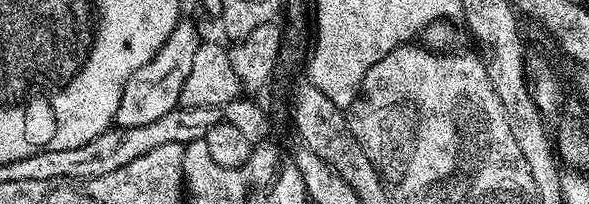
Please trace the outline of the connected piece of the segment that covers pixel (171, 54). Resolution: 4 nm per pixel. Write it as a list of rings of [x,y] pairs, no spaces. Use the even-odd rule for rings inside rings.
[[[179,21],[176,29],[164,41],[164,45],[156,53],[152,61],[148,61],[128,81],[120,99],[120,109],[116,111],[115,124],[119,127],[148,125],[164,117],[164,113],[172,113],[172,109],[182,102],[184,81],[188,81],[188,73],[192,69],[192,61],[196,57],[196,49],[200,42],[198,27],[194,23]]]

